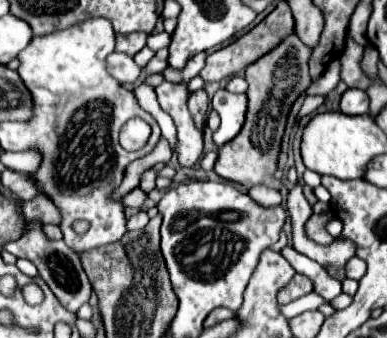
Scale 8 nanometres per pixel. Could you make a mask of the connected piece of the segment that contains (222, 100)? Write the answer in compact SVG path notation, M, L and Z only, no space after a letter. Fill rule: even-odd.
M223 88L215 92L213 100L211 100L211 108L219 114L221 118L221 126L219 130L213 134L213 142L217 144L217 148L221 148L223 144L227 144L229 140L233 140L245 120L245 110L247 110L247 96L245 94L229 94Z

